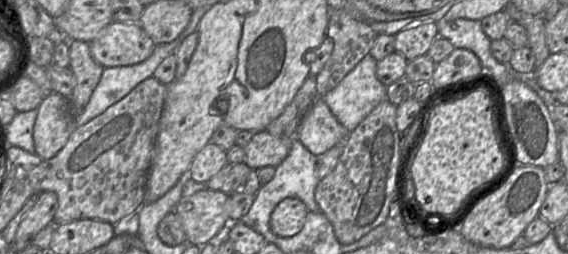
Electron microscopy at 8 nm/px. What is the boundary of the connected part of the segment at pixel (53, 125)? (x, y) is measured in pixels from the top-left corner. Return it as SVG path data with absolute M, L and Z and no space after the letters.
M52 92L39 105L33 128L35 153L42 159L53 158L67 143L77 127L75 117L70 119L65 113L67 99Z

